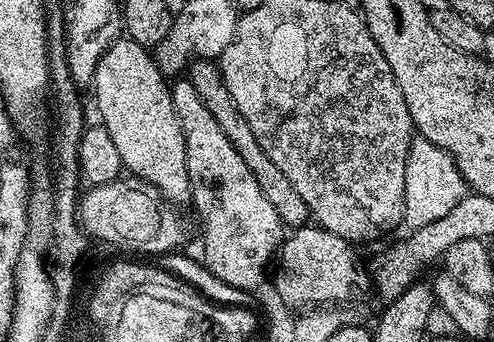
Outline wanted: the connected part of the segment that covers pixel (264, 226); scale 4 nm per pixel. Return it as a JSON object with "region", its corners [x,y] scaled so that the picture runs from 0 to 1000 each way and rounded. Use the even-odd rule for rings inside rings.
{"region":[[[377,228],[344,249],[350,287],[350,322],[358,322],[358,345],[366,357],[366,380],[374,404],[374,462],[383,485],[383,532],[387,535],[385,594],[395,596],[403,632],[411,640],[411,749],[407,769],[447,825],[455,825],[474,842],[486,842],[492,854],[508,854],[532,819],[532,804],[543,804],[553,763],[577,699],[577,658],[565,643],[561,614],[528,567],[528,544],[520,544],[520,520],[504,500],[504,485],[472,439],[472,415],[455,404],[455,380],[439,368],[439,345],[423,333],[415,298],[399,287],[399,263],[391,263],[387,237]]]}

